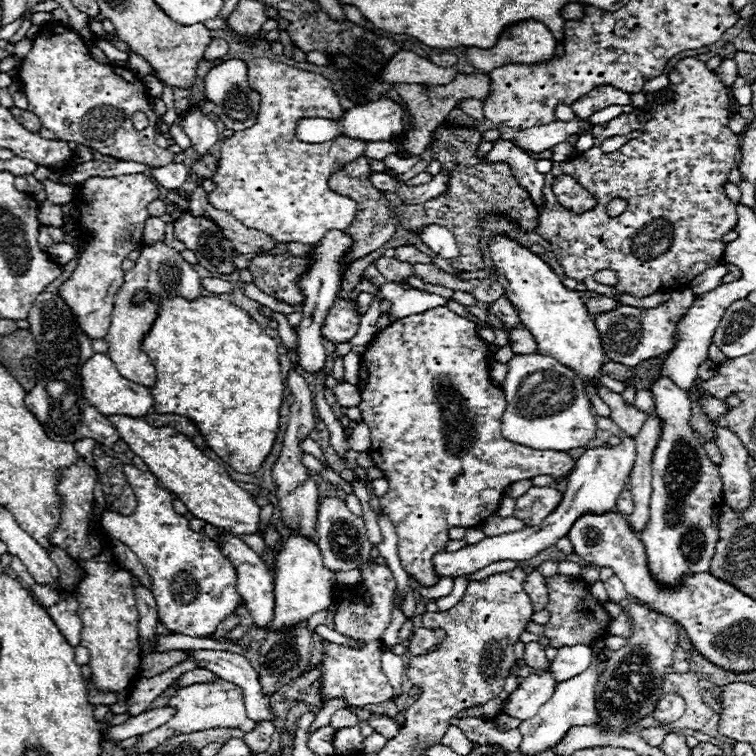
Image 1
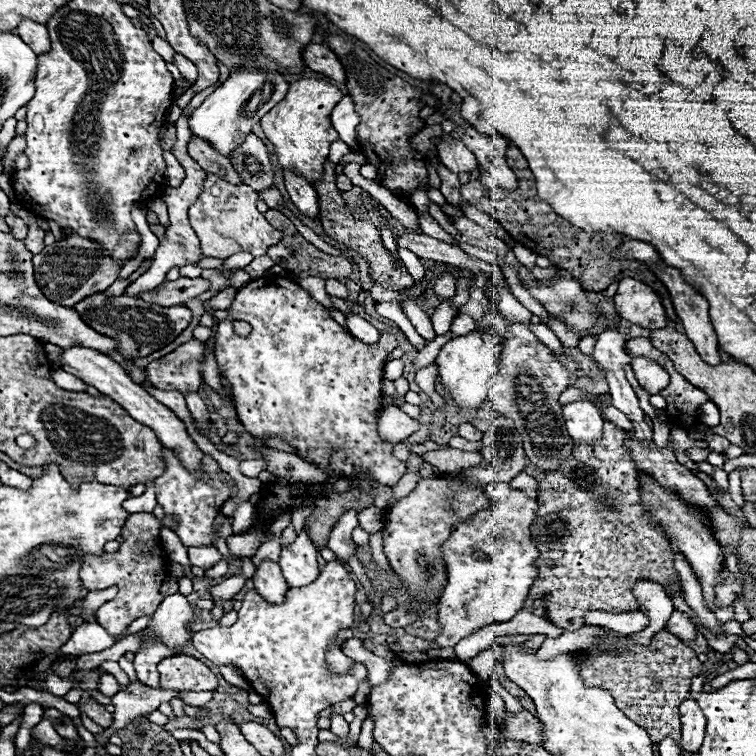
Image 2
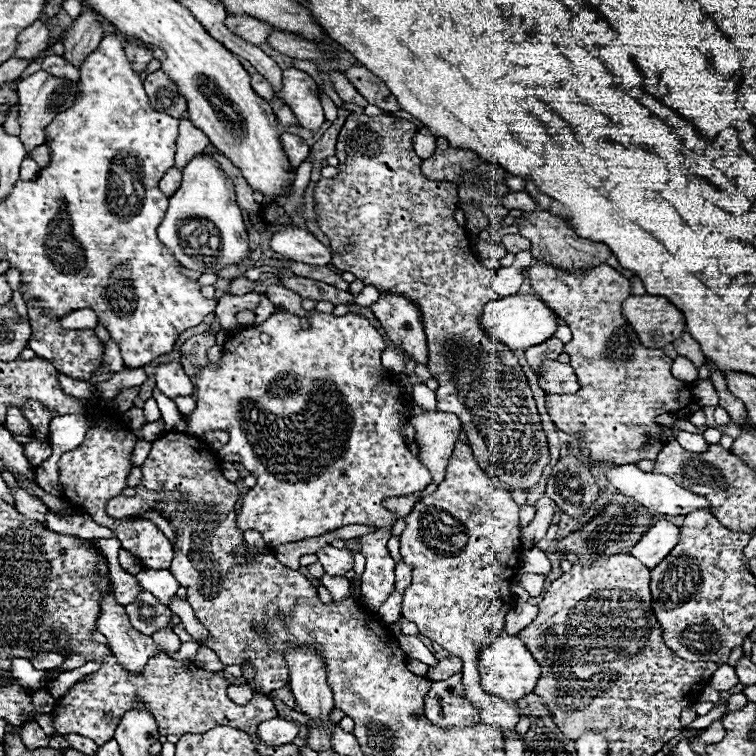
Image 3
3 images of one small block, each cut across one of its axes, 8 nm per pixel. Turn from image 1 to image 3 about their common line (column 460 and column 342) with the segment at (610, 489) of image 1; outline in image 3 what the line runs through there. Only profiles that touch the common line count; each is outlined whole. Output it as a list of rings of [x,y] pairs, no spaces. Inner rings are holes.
[[[328,544],[320,548],[316,556],[318,556],[318,562],[324,566],[324,570],[332,576],[344,576],[354,566],[354,554],[348,548],[334,548]]]

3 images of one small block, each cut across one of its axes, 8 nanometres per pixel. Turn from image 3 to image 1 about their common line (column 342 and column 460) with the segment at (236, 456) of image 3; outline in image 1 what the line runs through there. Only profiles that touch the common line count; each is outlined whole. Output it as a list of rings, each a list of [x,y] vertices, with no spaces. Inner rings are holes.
[[[438,306],[438,308],[432,308],[432,310],[426,310],[422,314],[414,314],[414,316],[408,316],[408,318],[402,318],[390,326],[386,326],[382,332],[378,332],[374,336],[374,340],[368,344],[366,352],[362,354],[362,370],[358,374],[358,386],[360,386],[360,394],[362,394],[362,402],[360,402],[360,412],[362,412],[362,422],[368,424],[370,428],[370,434],[372,434],[372,444],[370,444],[370,450],[368,454],[372,456],[374,460],[374,466],[380,468],[384,472],[384,478],[388,480],[388,492],[380,498],[380,508],[382,512],[390,518],[390,522],[394,524],[396,528],[396,534],[398,534],[398,556],[402,560],[402,568],[414,578],[418,580],[422,586],[436,586],[438,584],[438,574],[434,572],[434,566],[432,566],[432,556],[442,552],[446,548],[446,542],[450,540],[448,538],[448,528],[452,526],[462,526],[462,528],[474,528],[478,526],[480,522],[484,522],[488,516],[496,514],[498,510],[498,504],[504,496],[504,490],[518,482],[518,480],[530,480],[534,476],[540,476],[540,474],[550,474],[554,478],[562,478],[566,474],[572,472],[574,468],[574,460],[570,458],[568,452],[558,452],[558,450],[534,450],[534,448],[528,448],[528,446],[522,446],[522,444],[516,444],[516,442],[510,442],[502,436],[502,430],[500,430],[500,418],[506,410],[506,400],[504,400],[504,390],[500,386],[494,386],[492,380],[490,380],[490,366],[488,366],[488,344],[484,340],[478,338],[476,334],[476,324],[464,316],[458,316],[454,312],[450,312],[448,308],[444,306]]]

